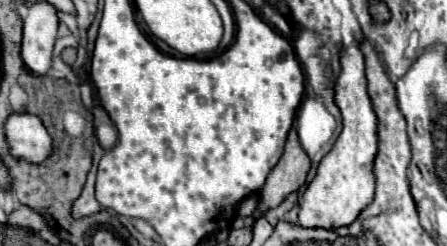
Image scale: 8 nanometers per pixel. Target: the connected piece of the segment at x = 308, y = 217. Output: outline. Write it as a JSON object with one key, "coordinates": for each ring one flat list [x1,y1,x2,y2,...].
{"coordinates":[[354,41,350,47,342,49,342,73,336,81,336,105,342,111,342,133,334,143,332,151,322,159,314,181,308,185,302,195,298,223,302,227,320,227,320,229,340,229,356,221,360,211,374,199,374,173,372,161,378,151,376,135,376,115,366,91,364,77,364,57]]}

